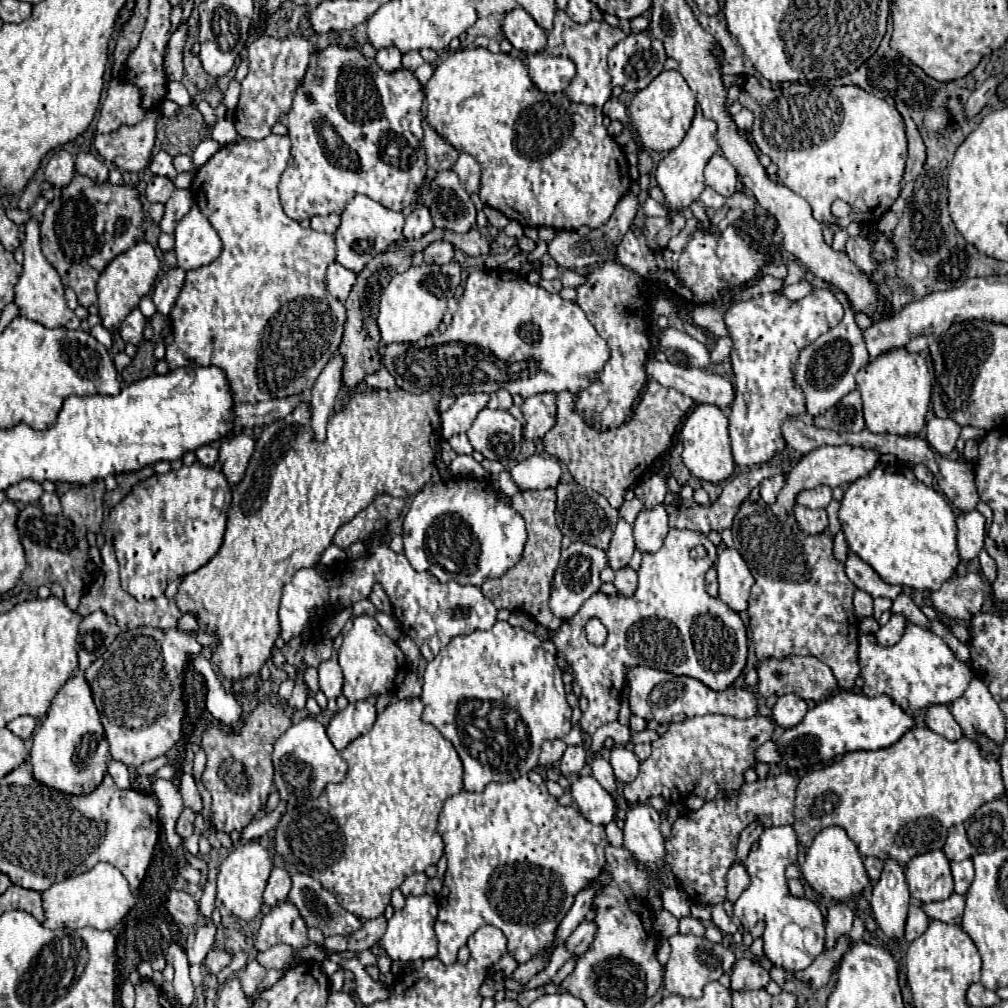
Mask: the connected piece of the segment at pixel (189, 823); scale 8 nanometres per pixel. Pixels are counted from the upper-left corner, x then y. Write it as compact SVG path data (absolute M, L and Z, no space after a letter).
M185 808L182 815L178 817L176 831L180 833L182 839L188 839L192 835L192 829L194 829L194 813L192 813L191 809Z

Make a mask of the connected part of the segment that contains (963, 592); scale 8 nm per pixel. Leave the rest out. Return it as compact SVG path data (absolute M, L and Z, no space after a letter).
M980 573L956 575L950 581L946 581L938 591L934 591L934 597L930 595L930 599L934 599L934 607L954 621L970 621L976 613L980 613L984 597L986 597L986 581L982 579Z

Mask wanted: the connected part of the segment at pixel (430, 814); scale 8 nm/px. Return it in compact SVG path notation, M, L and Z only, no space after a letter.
M420 699L390 703L378 713L374 727L342 751L342 759L350 769L346 781L326 785L320 799L308 801L300 809L288 809L276 827L276 849L284 861L292 869L318 879L336 895L338 905L360 919L380 917L390 905L390 893L398 889L408 875L422 873L426 867L438 863L444 851L438 833L442 805L448 797L462 791L462 761L456 749L434 725L422 723L420 715Z

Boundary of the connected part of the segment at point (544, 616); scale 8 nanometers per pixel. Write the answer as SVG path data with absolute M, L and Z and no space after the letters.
M555 489L520 491L508 499L508 505L514 507L526 521L528 541L526 541L520 561L512 569L508 569L504 575L486 579L480 589L496 605L496 609L508 609L512 613L526 613L536 623L548 627L550 631L558 631L558 627L562 625L562 619L558 619L548 607L550 593L552 593L552 579L560 561L560 541L562 541L562 533L554 519Z

